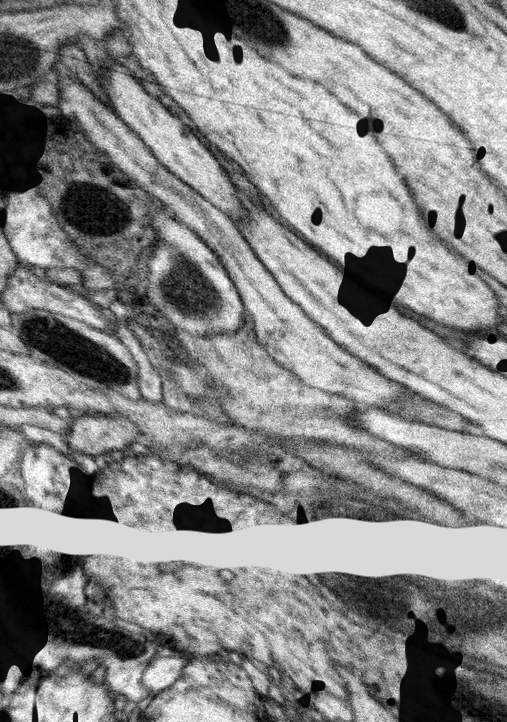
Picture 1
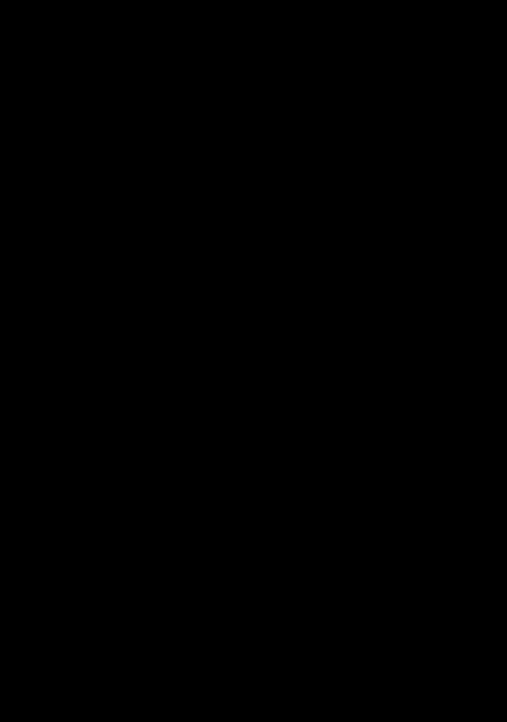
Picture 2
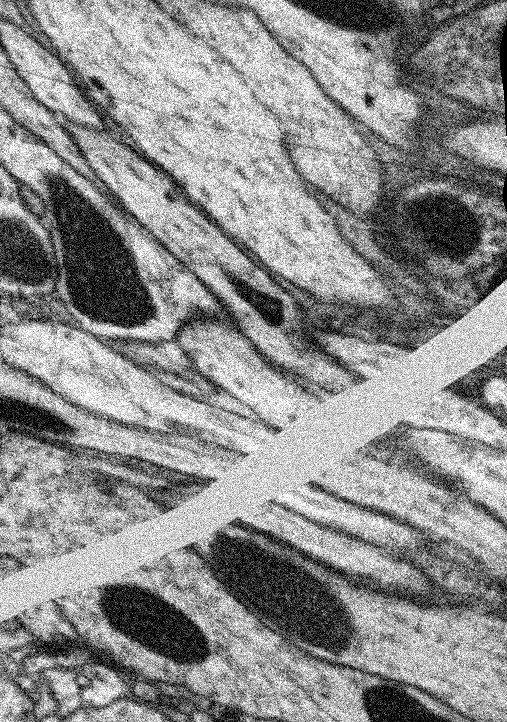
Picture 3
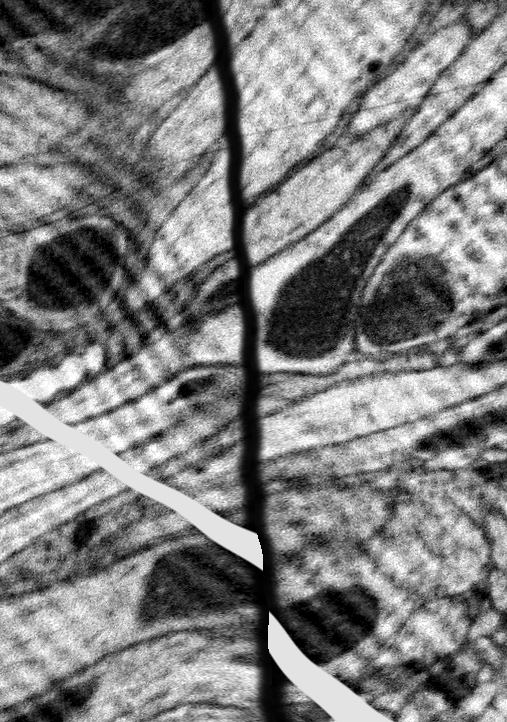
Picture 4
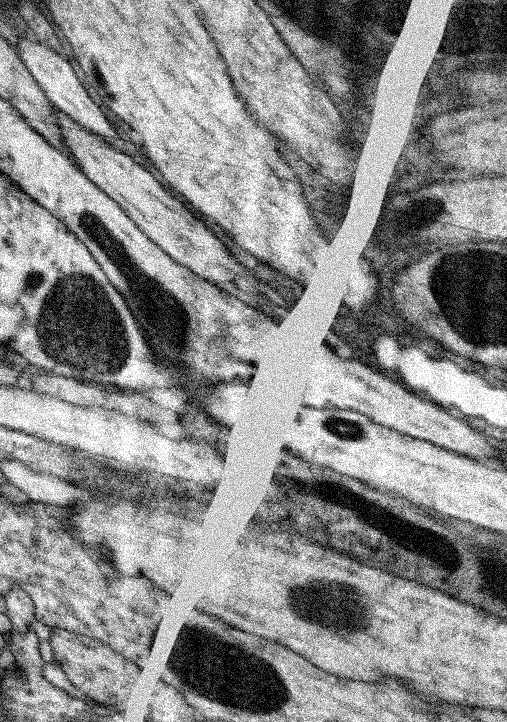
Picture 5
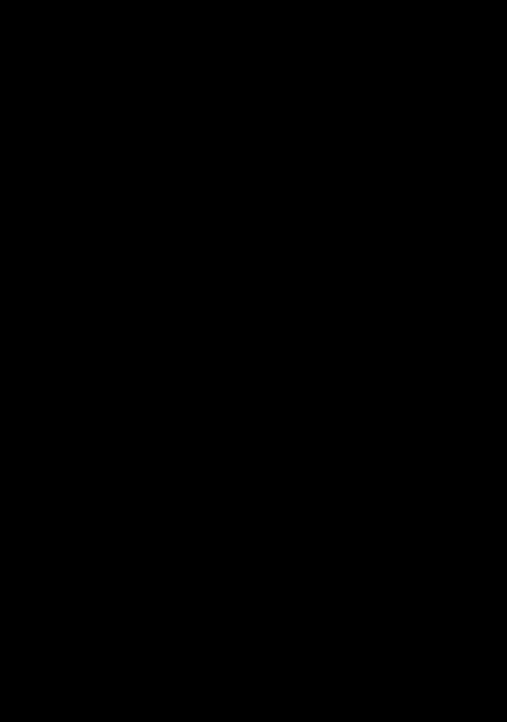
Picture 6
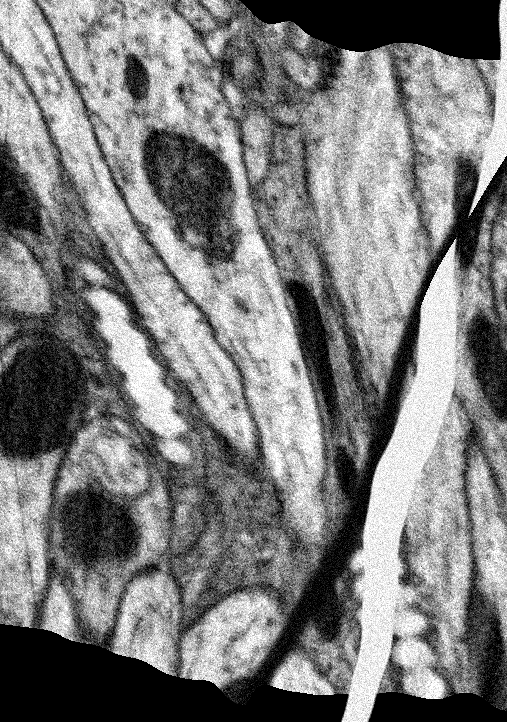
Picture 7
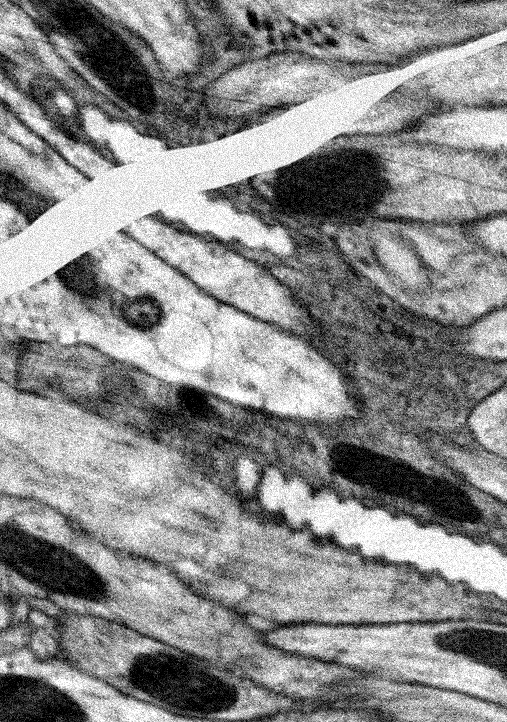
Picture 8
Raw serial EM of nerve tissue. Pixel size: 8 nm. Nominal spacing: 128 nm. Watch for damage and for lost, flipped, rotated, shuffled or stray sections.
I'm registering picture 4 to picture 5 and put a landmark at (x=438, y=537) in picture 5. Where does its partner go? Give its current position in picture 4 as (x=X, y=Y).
(x=99, y=506)

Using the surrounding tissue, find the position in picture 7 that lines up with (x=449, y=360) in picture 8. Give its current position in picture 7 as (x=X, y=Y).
(x=208, y=533)

